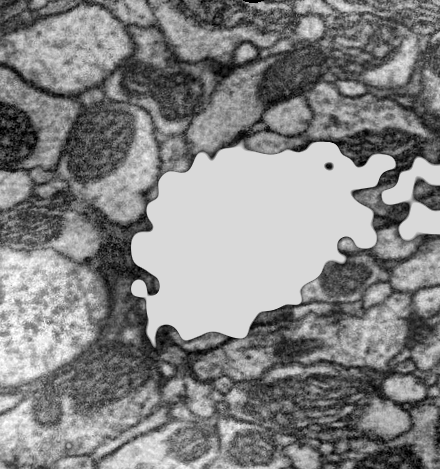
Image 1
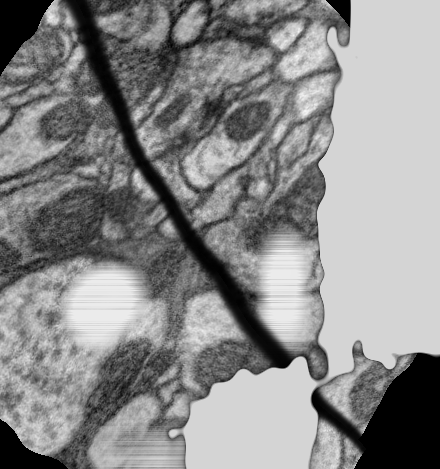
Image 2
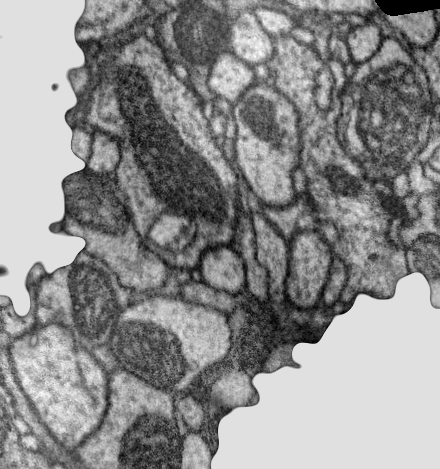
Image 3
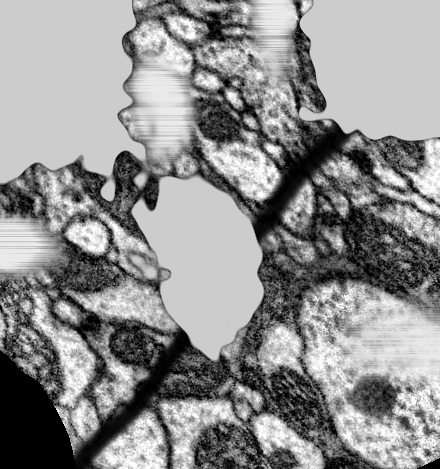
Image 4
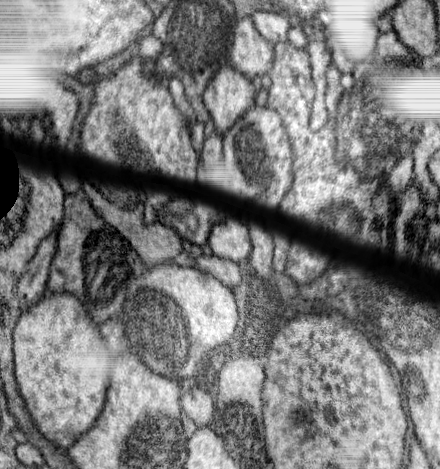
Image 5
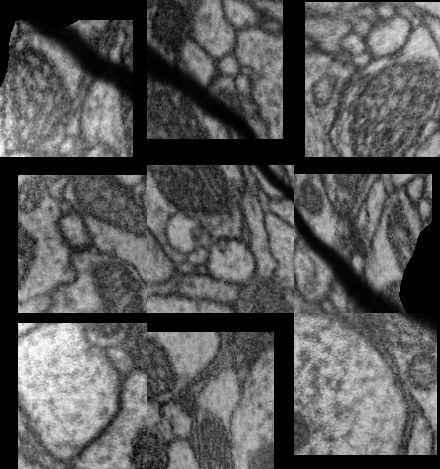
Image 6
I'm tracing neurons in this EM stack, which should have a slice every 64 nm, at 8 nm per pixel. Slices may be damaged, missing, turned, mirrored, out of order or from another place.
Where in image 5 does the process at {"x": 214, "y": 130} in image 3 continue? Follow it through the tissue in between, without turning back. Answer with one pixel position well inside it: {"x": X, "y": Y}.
{"x": 212, "y": 150}

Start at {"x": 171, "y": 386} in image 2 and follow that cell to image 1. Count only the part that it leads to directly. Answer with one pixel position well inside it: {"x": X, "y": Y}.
{"x": 39, "y": 175}

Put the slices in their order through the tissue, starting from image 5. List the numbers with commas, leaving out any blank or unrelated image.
5, 3, 6, 4, 1, 2

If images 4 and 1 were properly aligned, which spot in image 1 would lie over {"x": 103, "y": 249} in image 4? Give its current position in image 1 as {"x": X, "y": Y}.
{"x": 276, "y": 122}

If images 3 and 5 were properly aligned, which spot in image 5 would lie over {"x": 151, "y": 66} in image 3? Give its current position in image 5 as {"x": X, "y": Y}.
{"x": 142, "y": 81}

